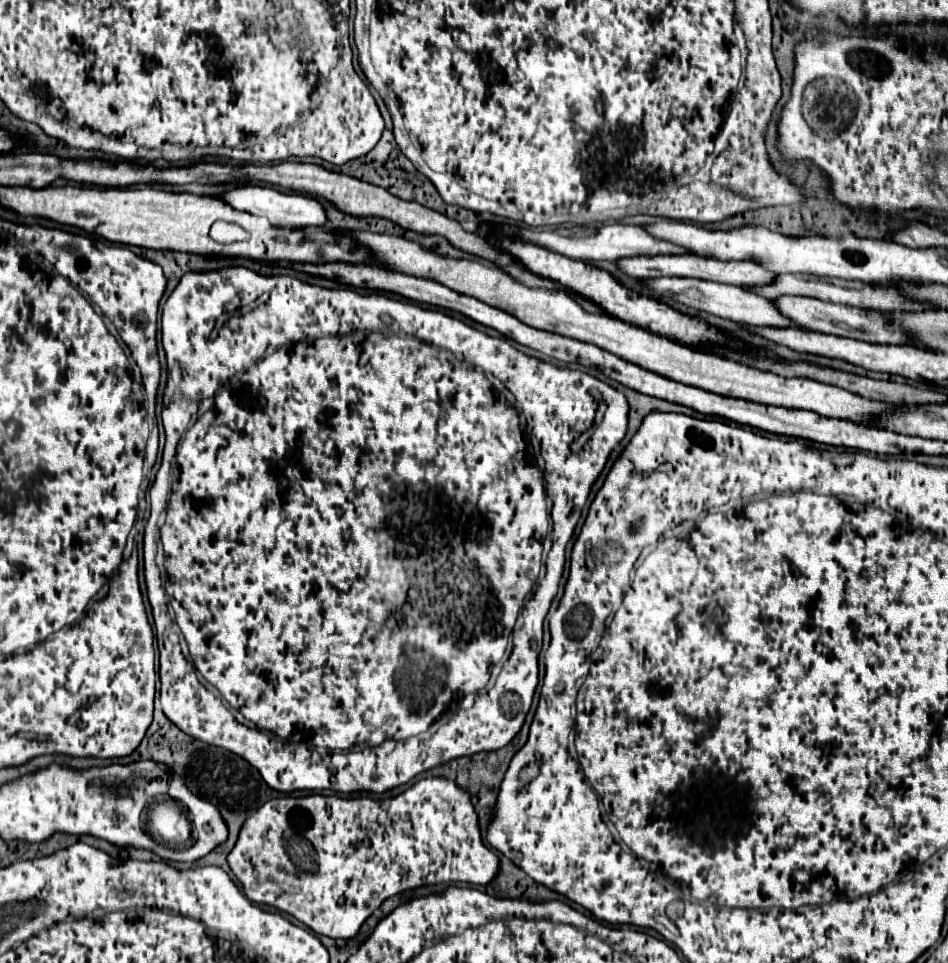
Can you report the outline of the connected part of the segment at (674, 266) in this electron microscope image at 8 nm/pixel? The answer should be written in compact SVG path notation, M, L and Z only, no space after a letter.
M683 254L683 256L631 256L631 260L617 260L615 262L619 270L623 270L627 276L633 278L655 278L655 276L691 276L691 278L703 278L733 286L757 286L767 284L775 278L773 272L767 272L751 262L721 262L713 258L701 258L695 254Z

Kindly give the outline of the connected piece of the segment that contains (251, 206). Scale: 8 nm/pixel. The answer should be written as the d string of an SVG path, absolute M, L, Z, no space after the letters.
M243 186L243 188L235 188L227 194L223 194L223 200L233 206L235 210L243 210L255 216L263 216L267 218L273 226L297 226L297 228L305 228L305 226L321 226L327 224L325 212L321 208L321 204L313 198L305 198L305 196L287 196L277 192L275 188L265 188L265 186Z

